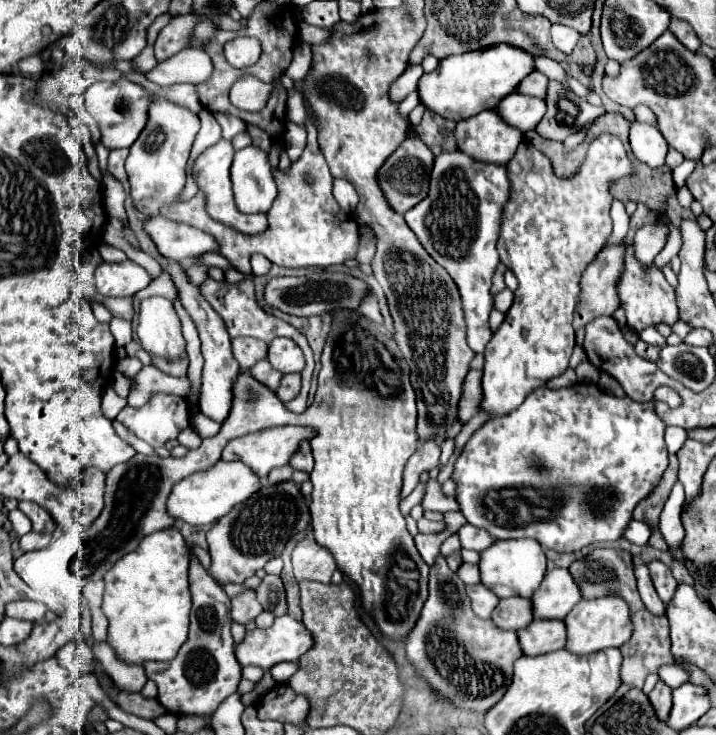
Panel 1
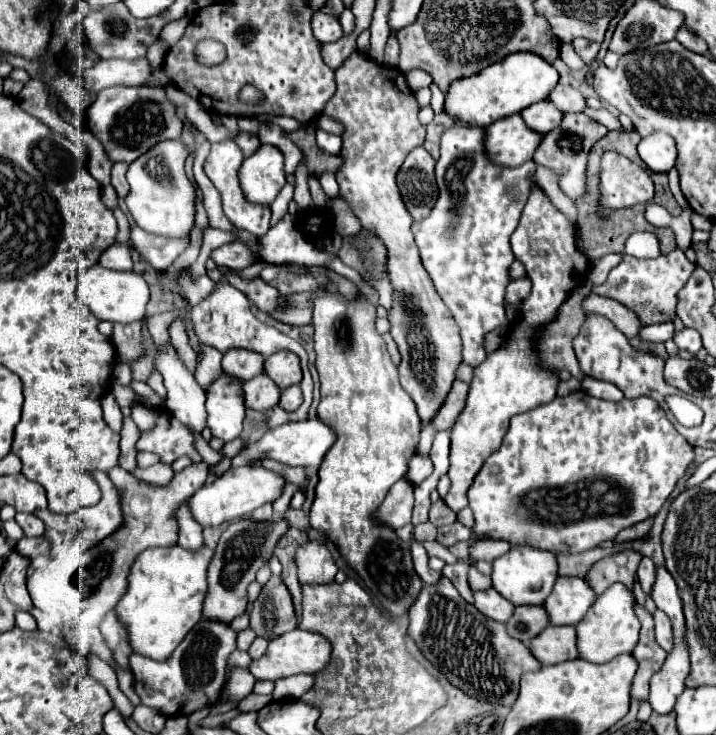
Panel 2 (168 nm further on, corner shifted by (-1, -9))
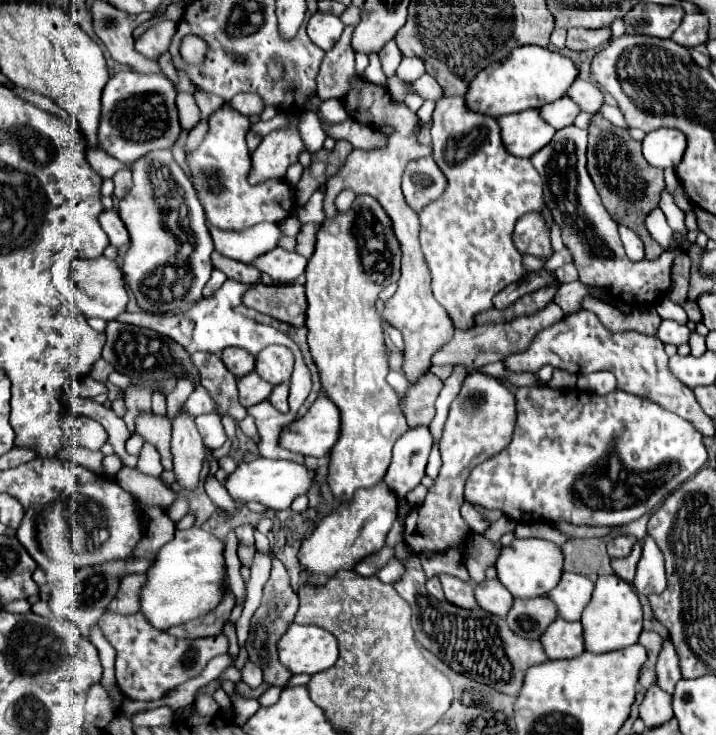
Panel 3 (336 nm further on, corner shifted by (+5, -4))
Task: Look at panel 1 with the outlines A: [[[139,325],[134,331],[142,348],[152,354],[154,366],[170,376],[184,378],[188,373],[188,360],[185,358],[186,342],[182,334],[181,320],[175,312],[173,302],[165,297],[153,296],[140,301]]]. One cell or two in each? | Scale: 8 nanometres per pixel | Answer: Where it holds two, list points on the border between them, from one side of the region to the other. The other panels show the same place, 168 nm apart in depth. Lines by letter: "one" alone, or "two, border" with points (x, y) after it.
A: two, border (152, 356), (156, 355), (170, 360), (185, 358)

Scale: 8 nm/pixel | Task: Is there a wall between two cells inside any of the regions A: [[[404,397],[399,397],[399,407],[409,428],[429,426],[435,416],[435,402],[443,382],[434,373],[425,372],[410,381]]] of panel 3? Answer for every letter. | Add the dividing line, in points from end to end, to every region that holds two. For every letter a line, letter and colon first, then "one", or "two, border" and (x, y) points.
A: one

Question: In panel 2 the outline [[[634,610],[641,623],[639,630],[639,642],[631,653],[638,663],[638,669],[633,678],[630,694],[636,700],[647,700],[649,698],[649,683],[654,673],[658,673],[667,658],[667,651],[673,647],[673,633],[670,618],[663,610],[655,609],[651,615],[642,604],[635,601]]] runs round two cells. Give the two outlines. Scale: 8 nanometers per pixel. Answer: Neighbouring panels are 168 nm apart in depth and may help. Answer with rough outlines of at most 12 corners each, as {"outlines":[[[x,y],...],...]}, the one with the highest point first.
{"outlines":[[[642,604],[634,610],[641,623],[631,653],[638,663],[630,694],[649,698],[649,683],[667,658],[655,638],[654,619]],[[655,609],[655,638],[663,650],[673,647],[670,618]]]}

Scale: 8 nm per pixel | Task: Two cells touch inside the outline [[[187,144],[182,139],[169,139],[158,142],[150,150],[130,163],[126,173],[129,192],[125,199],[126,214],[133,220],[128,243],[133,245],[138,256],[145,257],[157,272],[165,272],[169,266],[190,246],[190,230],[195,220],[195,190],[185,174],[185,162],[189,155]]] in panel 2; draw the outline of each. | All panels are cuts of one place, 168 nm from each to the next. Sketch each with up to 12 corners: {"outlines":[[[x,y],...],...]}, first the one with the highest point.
{"outlines":[[[182,139],[130,163],[125,210],[161,237],[190,235],[195,190]],[[133,225],[128,243],[157,272],[190,246],[190,235],[161,237]]]}

